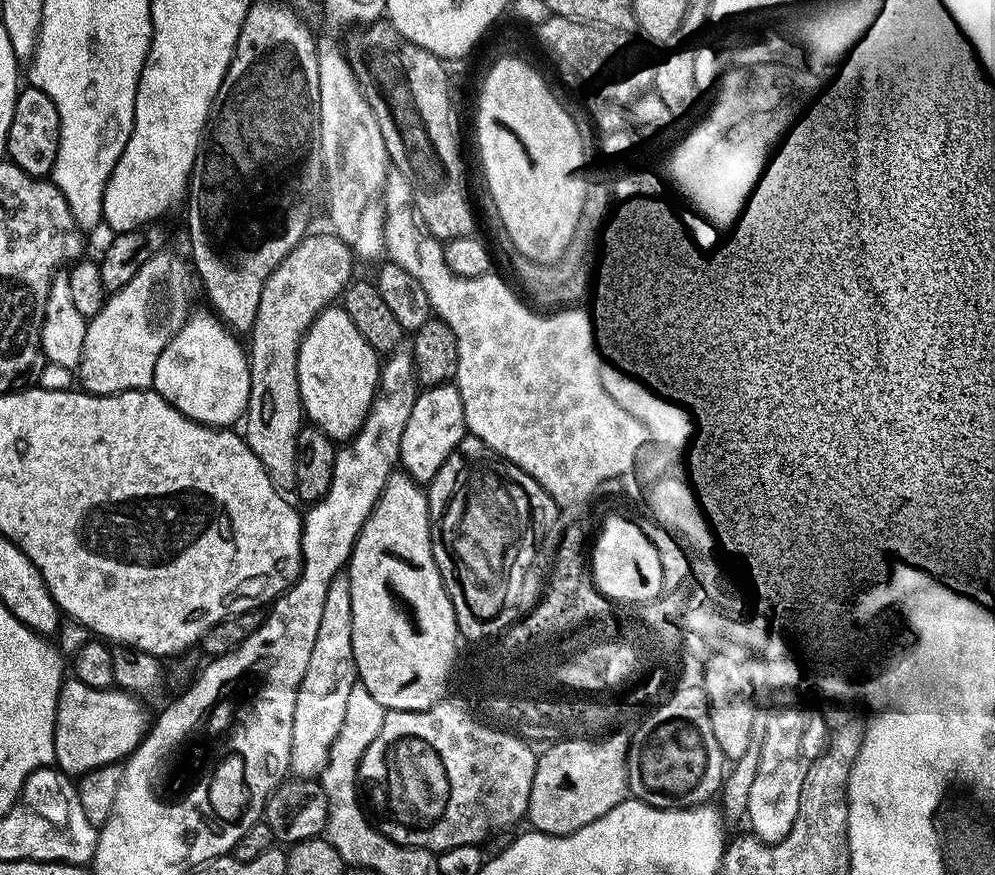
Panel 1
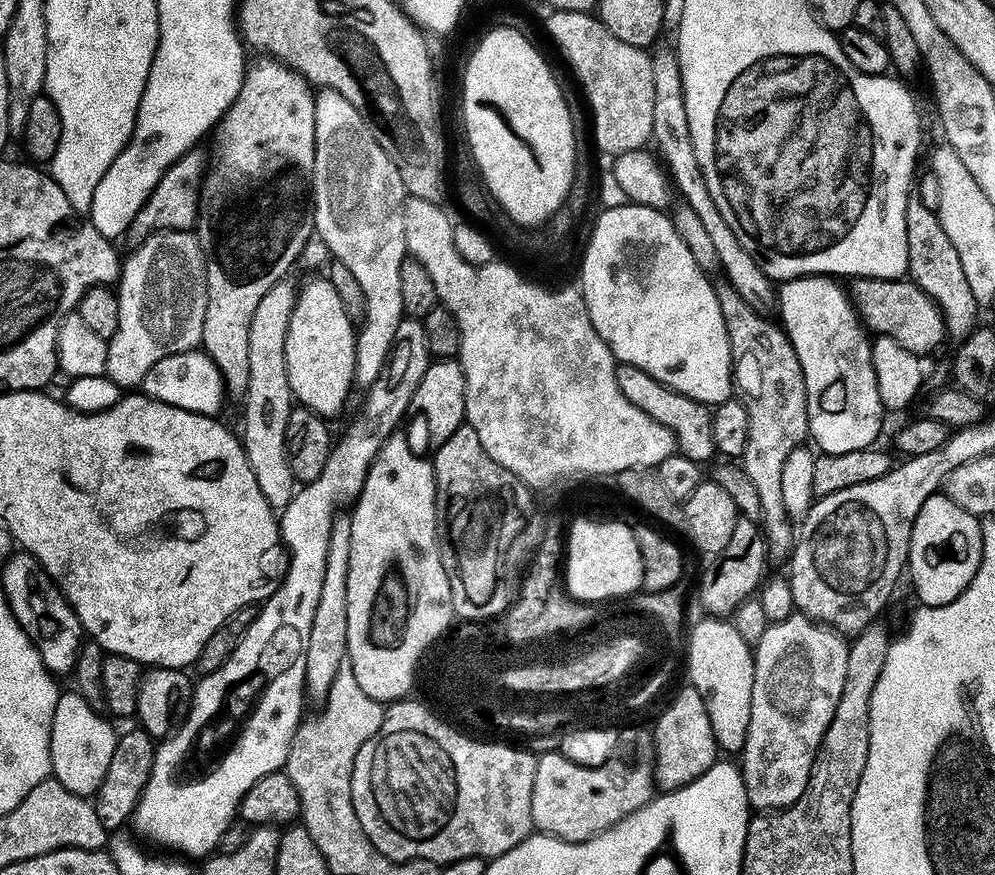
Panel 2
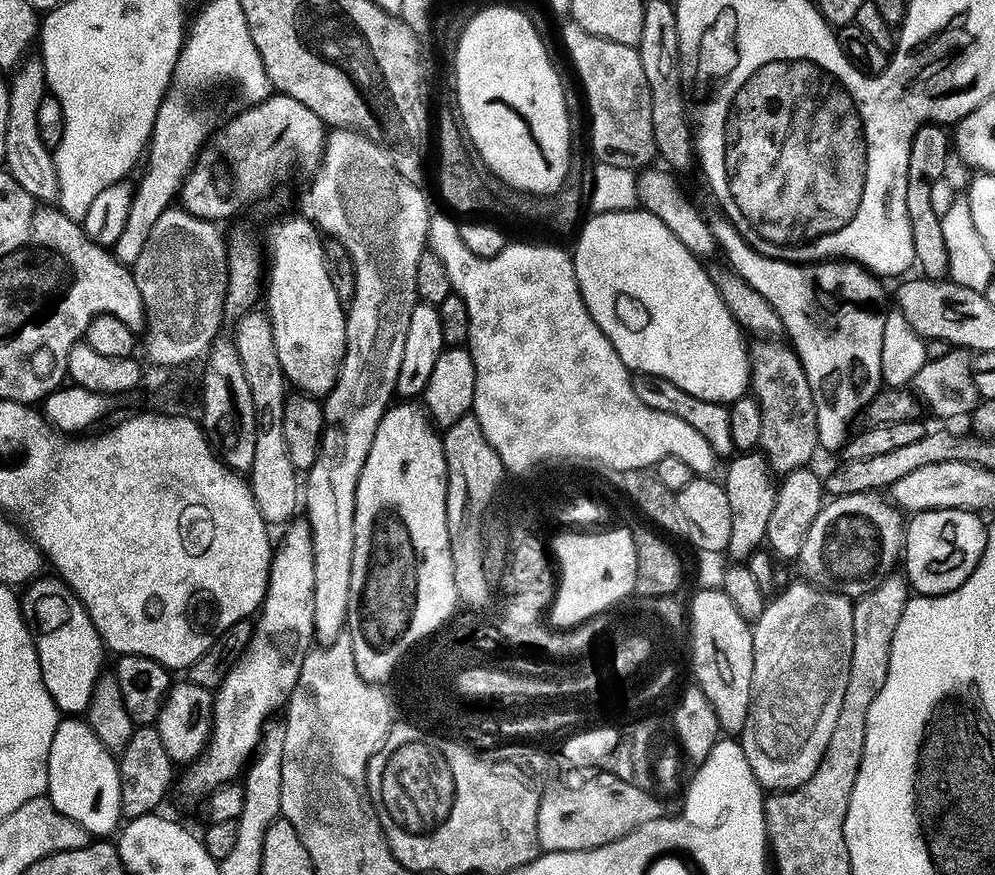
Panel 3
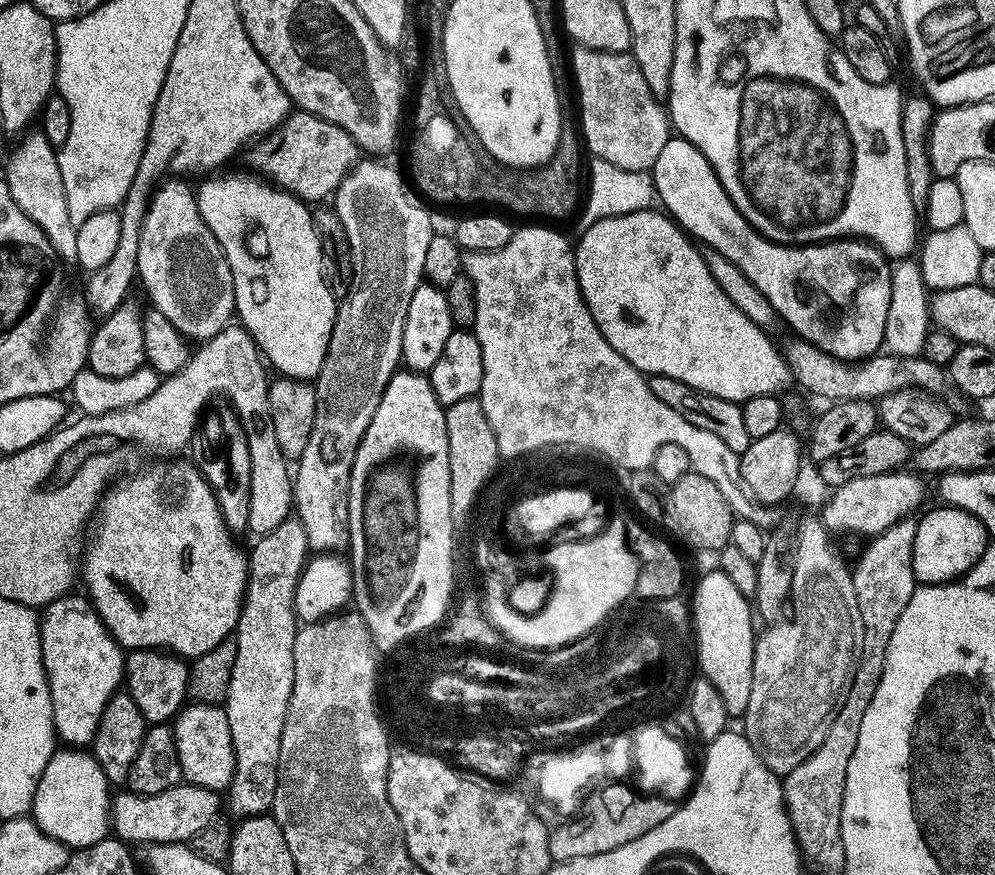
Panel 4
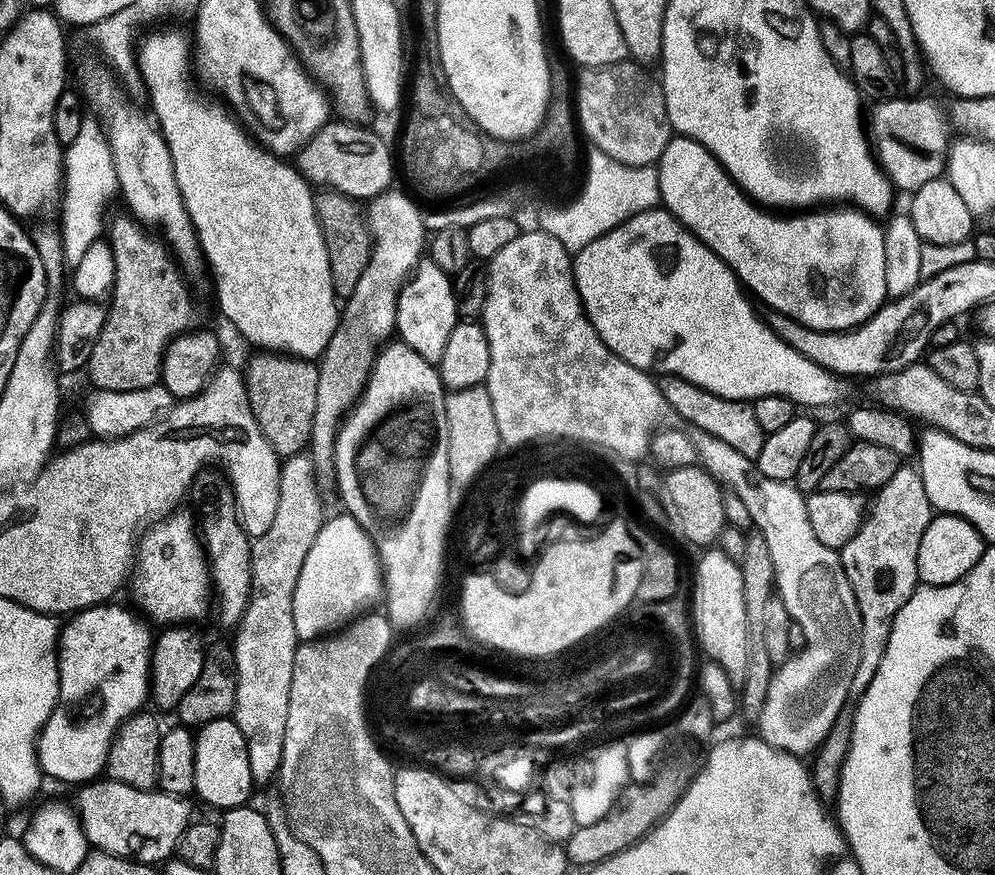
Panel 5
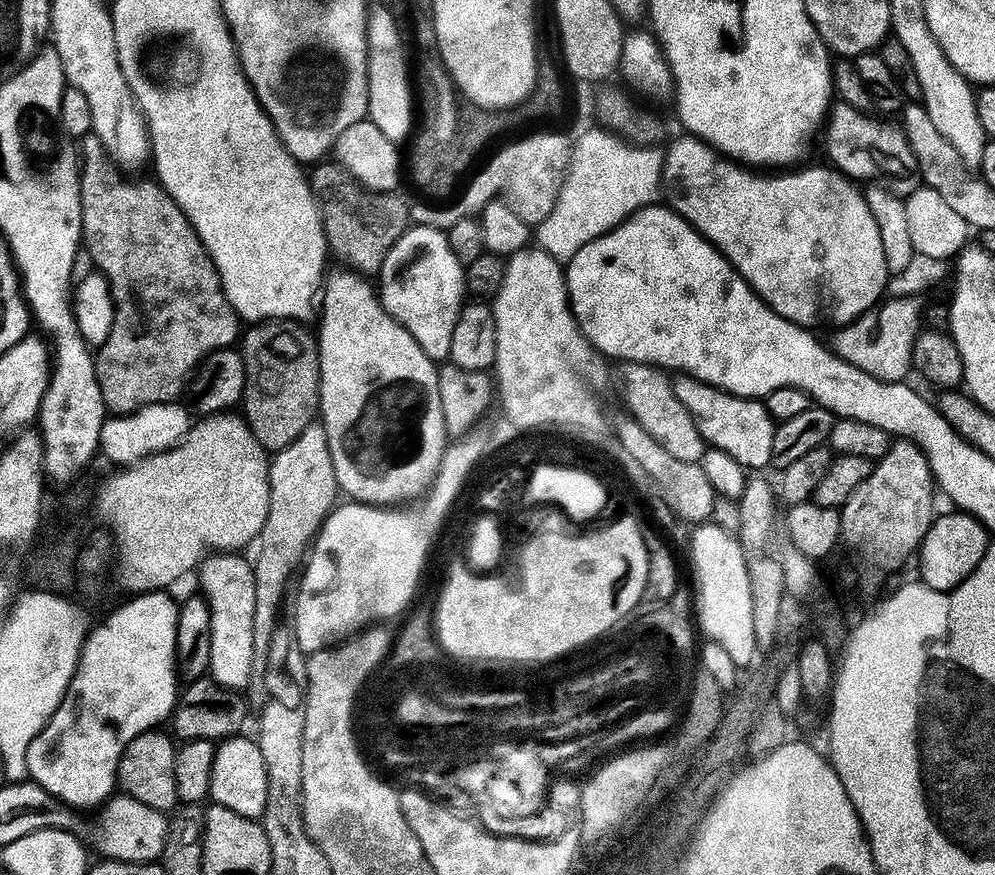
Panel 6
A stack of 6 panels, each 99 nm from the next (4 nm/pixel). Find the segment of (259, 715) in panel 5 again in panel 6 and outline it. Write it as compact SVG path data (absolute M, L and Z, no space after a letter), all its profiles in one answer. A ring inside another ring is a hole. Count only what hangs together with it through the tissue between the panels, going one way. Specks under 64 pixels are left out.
M312 423L280 452L271 457L268 466L270 482L270 506L266 522L258 537L260 549L252 564L256 579L254 586L254 650L264 658L272 644L276 623L280 620L280 603L288 588L288 579L297 571L320 525L328 517L338 500L334 462L330 458L330 446L326 430L319 423Z

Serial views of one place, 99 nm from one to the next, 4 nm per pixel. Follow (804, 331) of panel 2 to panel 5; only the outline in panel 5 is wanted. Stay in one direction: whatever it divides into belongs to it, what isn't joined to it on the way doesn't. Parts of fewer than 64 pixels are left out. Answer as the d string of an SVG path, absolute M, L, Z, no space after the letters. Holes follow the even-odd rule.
M673 135L655 170L663 207L711 252L718 254L722 262L730 265L741 285L757 301L765 300L771 311L789 316L816 331L844 332L864 324L886 303L884 230L868 213L855 206L832 206L803 214L777 214L751 200L715 160L712 152L690 136Z

